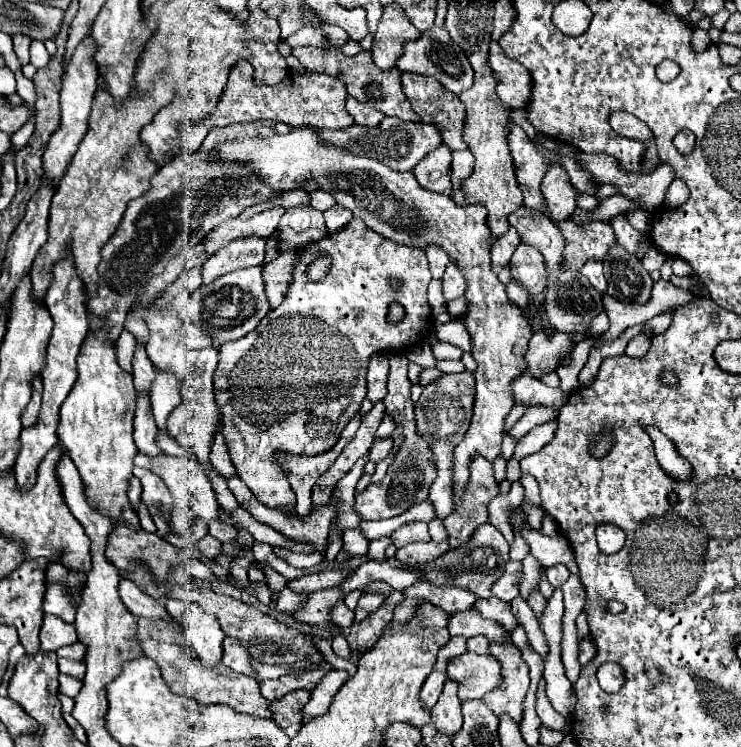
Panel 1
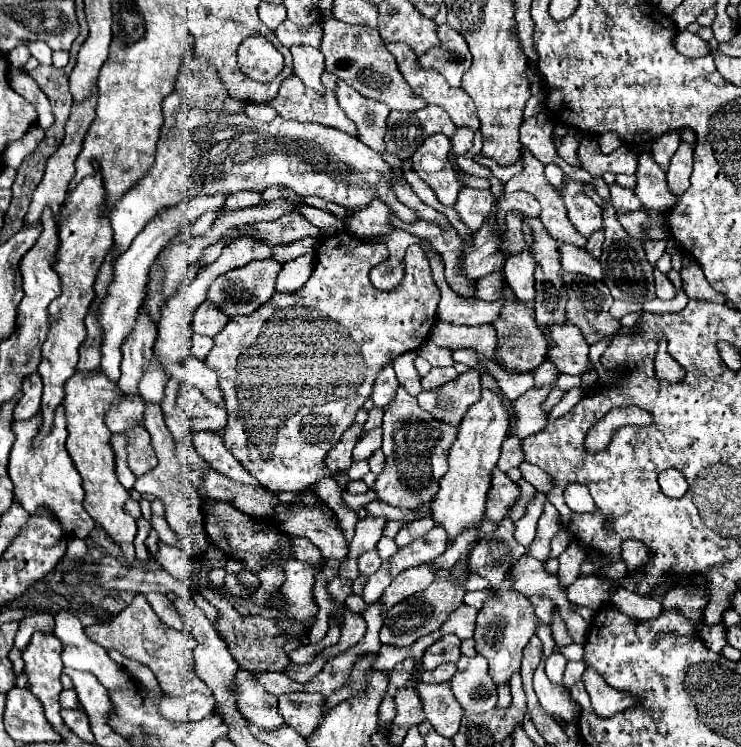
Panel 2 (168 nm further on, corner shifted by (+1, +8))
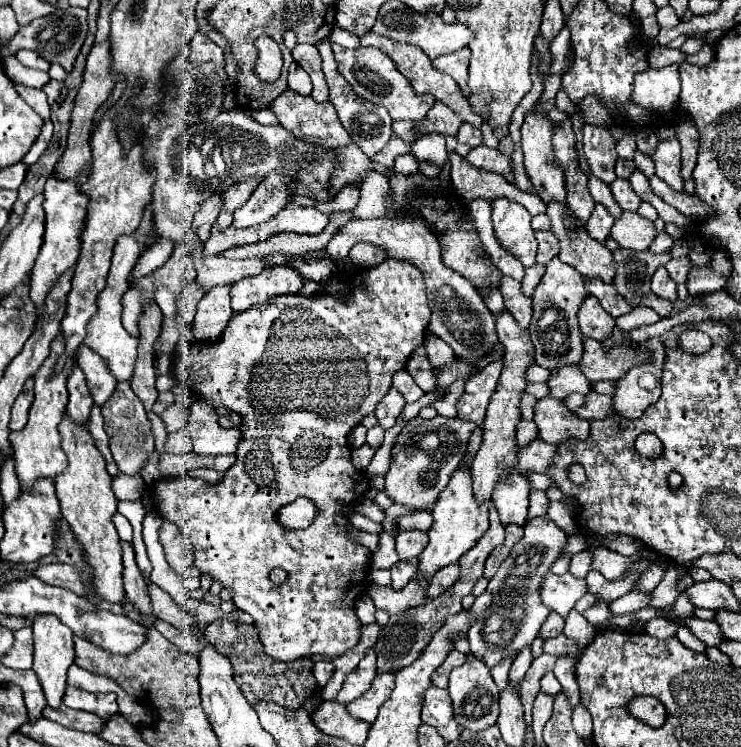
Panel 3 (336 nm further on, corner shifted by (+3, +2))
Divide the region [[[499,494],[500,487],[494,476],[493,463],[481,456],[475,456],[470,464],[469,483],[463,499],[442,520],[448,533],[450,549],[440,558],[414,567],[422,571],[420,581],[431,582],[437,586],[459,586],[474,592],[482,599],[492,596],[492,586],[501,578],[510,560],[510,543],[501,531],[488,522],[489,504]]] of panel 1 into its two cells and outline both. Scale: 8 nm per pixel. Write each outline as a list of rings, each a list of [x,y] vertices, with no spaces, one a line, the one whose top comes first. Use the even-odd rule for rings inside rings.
[[[475,456],[470,464],[469,483],[465,488],[465,494],[458,505],[454,505],[454,510],[444,518],[442,522],[448,533],[449,548],[454,549],[459,546],[464,546],[464,543],[469,542],[474,531],[479,526],[488,522],[489,512],[488,507],[493,498],[500,494],[499,482],[495,479],[493,463],[488,462],[481,456]]]
[[[485,522],[474,531],[464,546],[449,549],[440,558],[415,566],[422,571],[420,581],[431,582],[437,586],[459,586],[477,594],[478,598],[492,596],[492,586],[501,578],[510,560],[510,543],[490,522]]]

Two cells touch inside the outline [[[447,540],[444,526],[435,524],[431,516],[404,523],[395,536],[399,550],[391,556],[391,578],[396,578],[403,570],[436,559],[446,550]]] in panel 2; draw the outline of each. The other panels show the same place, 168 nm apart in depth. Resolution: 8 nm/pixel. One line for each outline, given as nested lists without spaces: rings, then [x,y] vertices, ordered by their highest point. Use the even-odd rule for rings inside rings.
[[[431,516],[414,519],[411,522],[404,523],[398,534],[395,536],[395,542],[399,547],[408,546],[415,542],[417,538],[423,538],[436,525]]]
[[[434,525],[423,538],[417,538],[408,546],[399,547],[391,556],[391,578],[396,578],[400,572],[413,566],[425,565],[444,553],[447,548],[448,533],[444,526]]]

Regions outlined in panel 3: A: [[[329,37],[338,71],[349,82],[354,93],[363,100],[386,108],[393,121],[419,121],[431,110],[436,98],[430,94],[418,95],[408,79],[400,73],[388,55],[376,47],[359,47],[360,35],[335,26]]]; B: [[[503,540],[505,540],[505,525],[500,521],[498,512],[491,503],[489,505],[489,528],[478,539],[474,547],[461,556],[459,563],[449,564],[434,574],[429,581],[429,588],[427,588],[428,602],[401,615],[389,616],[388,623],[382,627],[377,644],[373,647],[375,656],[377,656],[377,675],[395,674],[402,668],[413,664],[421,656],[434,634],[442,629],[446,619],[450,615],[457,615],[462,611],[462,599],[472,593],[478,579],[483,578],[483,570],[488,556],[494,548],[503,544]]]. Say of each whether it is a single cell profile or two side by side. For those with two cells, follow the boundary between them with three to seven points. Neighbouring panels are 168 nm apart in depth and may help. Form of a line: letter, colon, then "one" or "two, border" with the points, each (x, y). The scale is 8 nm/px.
A: two, border (332, 44), (335, 42), (350, 49), (358, 47)
B: two, border (459, 562), (459, 580), (441, 594), (429, 599)

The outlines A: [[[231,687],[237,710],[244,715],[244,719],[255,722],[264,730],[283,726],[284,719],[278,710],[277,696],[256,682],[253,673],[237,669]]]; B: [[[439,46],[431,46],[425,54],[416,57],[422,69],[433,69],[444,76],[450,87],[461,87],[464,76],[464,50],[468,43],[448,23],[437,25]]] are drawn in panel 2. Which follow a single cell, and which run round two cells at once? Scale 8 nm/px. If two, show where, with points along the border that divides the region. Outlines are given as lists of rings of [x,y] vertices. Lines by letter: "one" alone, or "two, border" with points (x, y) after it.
A: one
B: one

